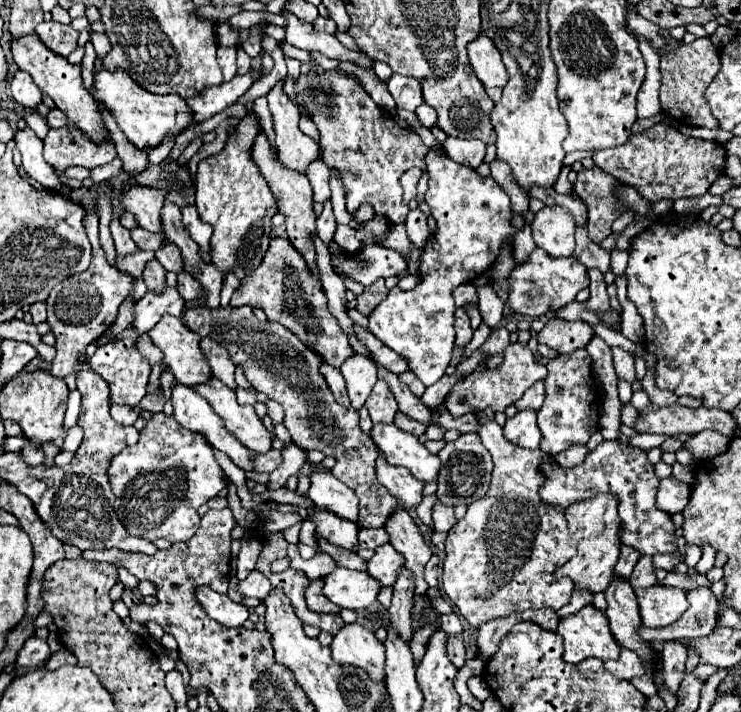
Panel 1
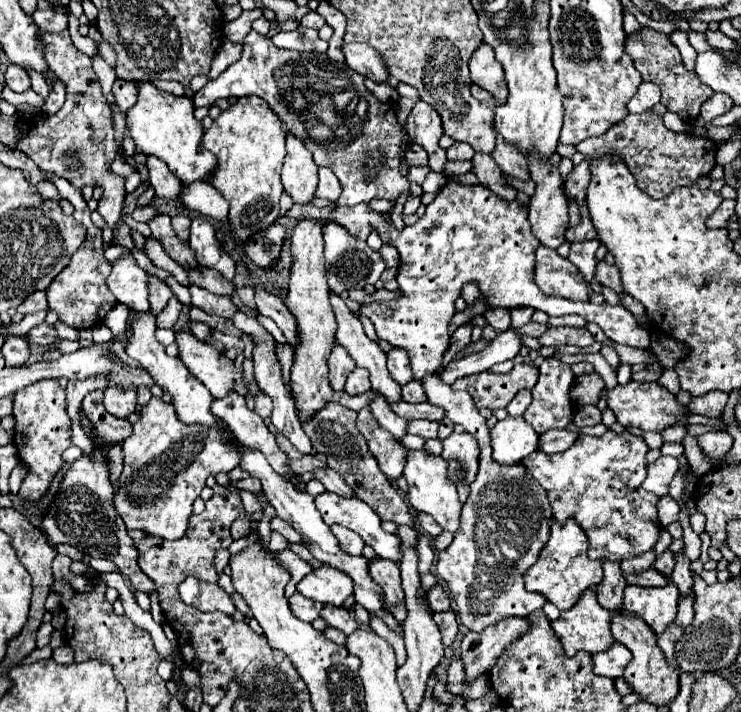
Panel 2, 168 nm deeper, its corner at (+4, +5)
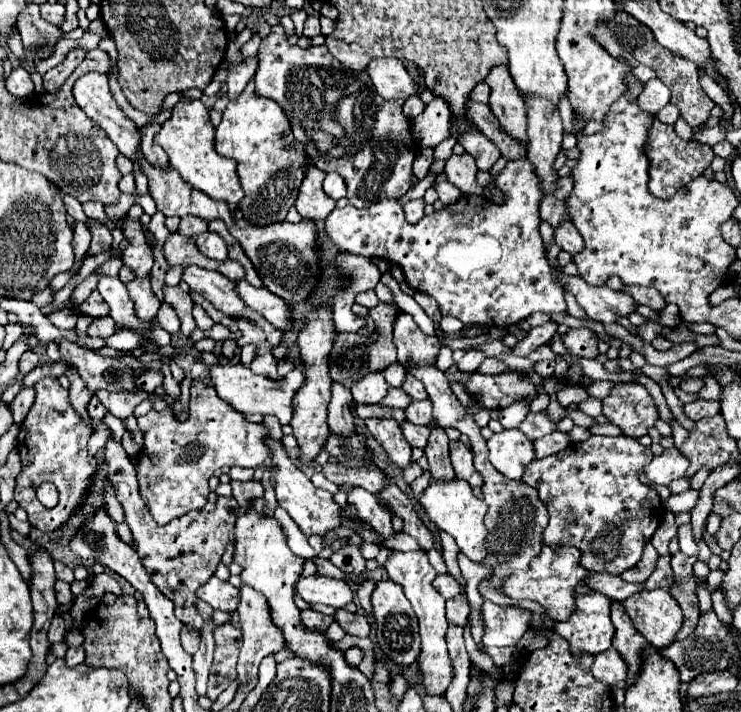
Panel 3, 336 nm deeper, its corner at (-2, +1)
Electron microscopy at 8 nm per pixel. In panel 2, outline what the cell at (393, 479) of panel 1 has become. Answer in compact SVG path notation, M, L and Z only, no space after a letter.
M367 407L359 411L357 429L367 439L369 451L377 459L379 469L387 475L387 479L395 481L397 477L401 477L403 475L405 449L395 441L395 437L391 437L391 433L379 429L377 421L371 417L371 411Z

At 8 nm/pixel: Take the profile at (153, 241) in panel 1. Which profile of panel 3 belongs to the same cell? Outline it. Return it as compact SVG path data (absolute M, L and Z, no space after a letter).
M193 215L185 216L181 218L178 232L181 235L187 235L187 237L195 237L199 233L207 231L207 221L205 219L199 219L199 217L193 217Z

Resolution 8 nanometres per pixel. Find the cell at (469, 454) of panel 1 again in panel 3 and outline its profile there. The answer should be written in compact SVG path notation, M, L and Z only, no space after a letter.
M451 441L449 449L451 449L451 463L453 463L453 469L455 469L455 475L459 479L465 479L471 487L481 487L483 481L481 481L479 473L473 469L471 449L467 449L461 441Z

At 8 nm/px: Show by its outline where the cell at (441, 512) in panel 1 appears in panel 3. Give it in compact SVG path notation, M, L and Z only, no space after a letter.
M453 479L453 481L431 481L419 503L425 509L427 517L441 531L449 533L457 541L459 551L463 551L471 561L481 563L487 557L487 547L485 547L487 527L483 523L485 513L487 513L487 505L485 505L483 499L477 499L471 493L471 487L465 481L461 481L461 479Z

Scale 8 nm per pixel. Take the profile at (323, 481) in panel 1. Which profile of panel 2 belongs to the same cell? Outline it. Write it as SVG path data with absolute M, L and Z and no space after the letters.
M325 491L325 493L321 493L321 495L315 497L315 505L317 505L317 509L319 509L319 513L321 513L321 517L323 517L323 521L325 521L327 525L333 525L333 523L343 525L343 527L347 527L347 529L359 533L359 535L363 537L363 541L375 549L377 557L391 559L391 561L395 561L395 563L401 561L401 553L399 553L401 541L399 541L399 537L397 537L395 533L393 533L393 535L391 535L391 533L385 533L385 531L381 529L379 515L377 515L367 503L363 503L361 499L357 499L357 497L341 497L341 495L337 495L337 493Z

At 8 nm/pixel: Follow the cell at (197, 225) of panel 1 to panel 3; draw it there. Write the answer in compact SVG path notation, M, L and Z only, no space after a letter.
M209 231L201 233L201 235L197 235L195 243L197 243L197 249L199 249L205 257L215 259L215 261L225 261L225 259L227 259L227 245L225 245L225 241L223 241L221 237L217 237L215 233L209 233Z

